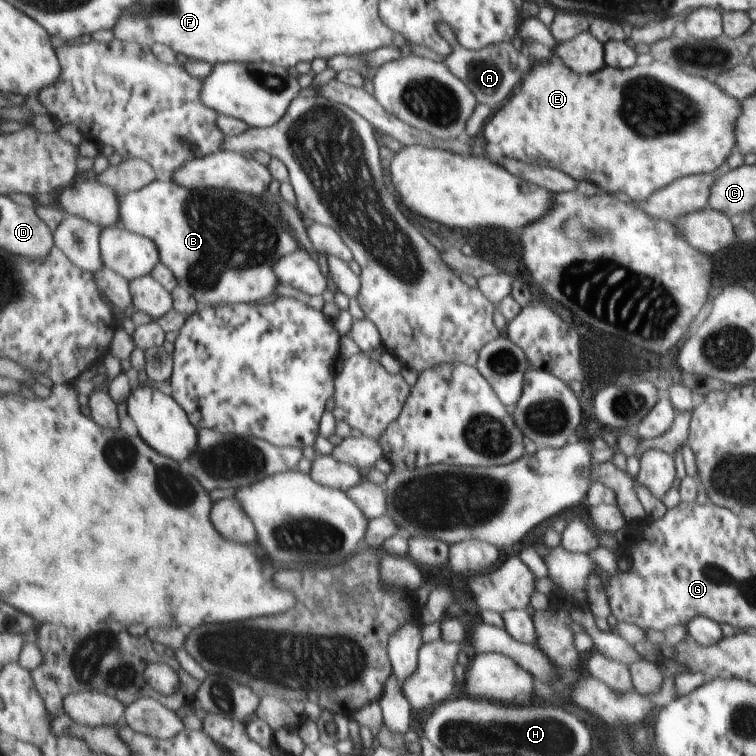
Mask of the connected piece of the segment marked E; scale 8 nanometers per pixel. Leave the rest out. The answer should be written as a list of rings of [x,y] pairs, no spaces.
[[[555,60],[557,64],[531,66],[517,92],[483,124],[483,138],[497,144],[506,158],[553,166],[573,180],[591,182],[597,190],[617,192],[632,202],[647,200],[659,188],[684,176],[711,174],[725,167],[725,158],[735,146],[733,122],[741,104],[714,81],[657,61],[624,69],[604,66],[587,75],[573,74]]]

